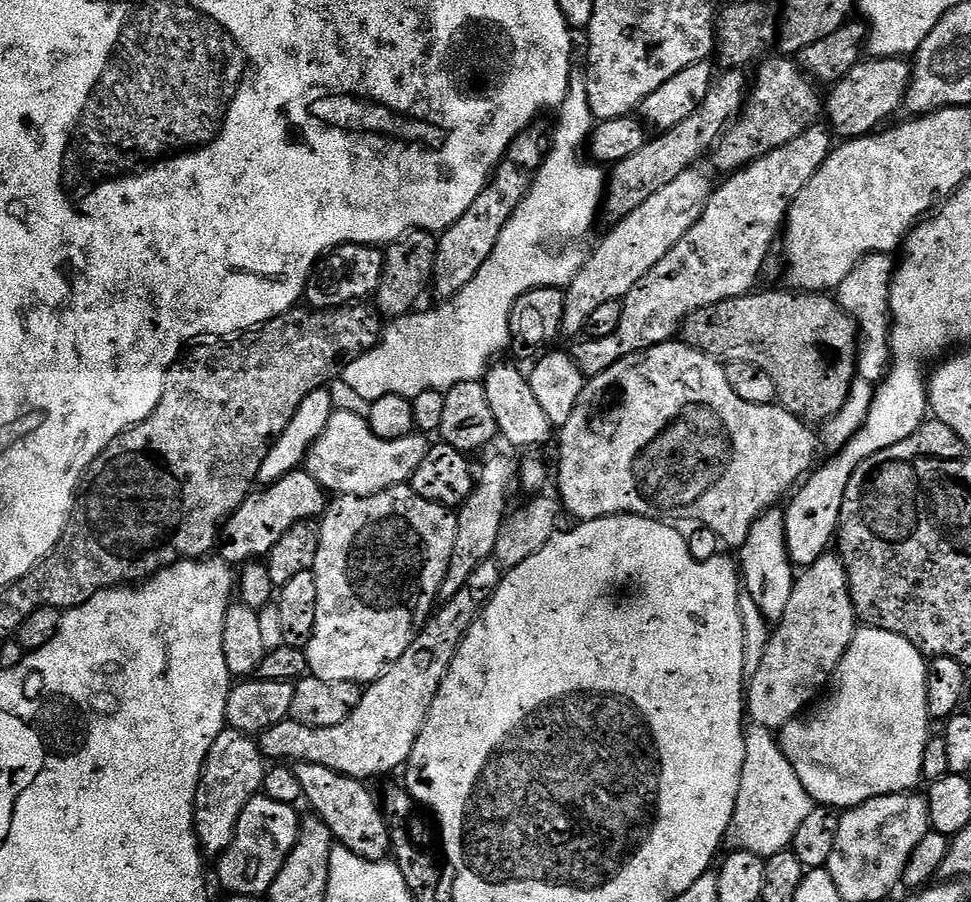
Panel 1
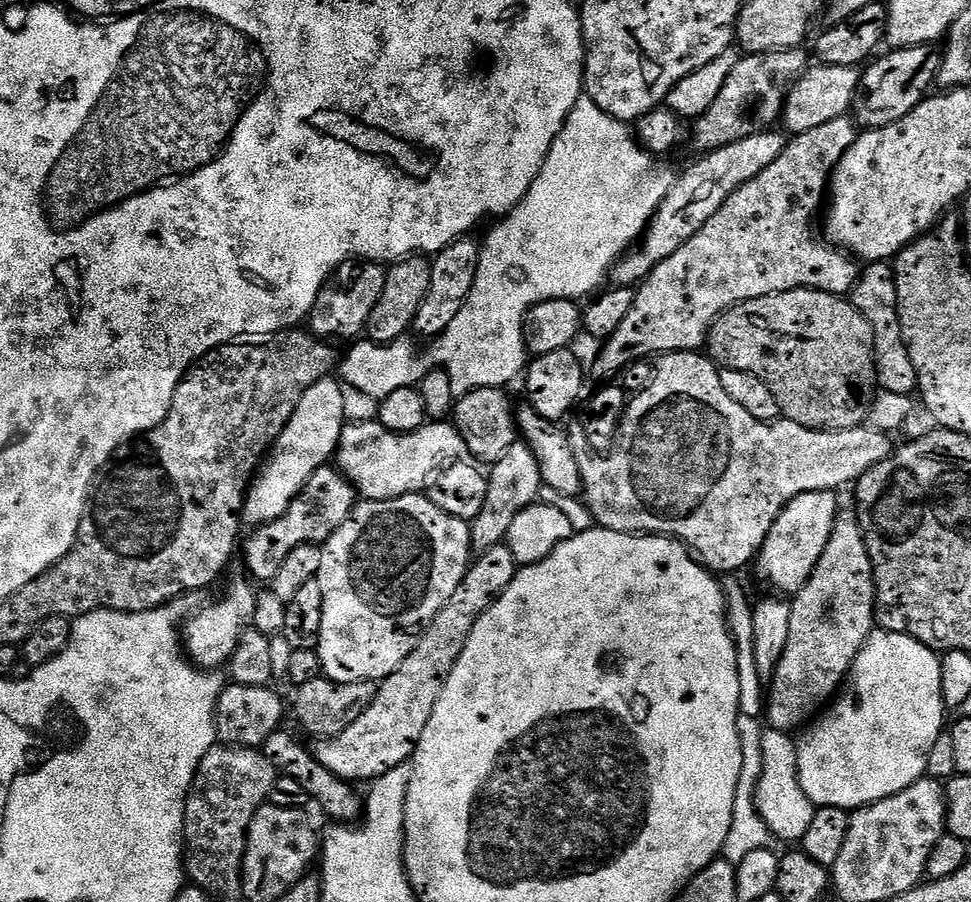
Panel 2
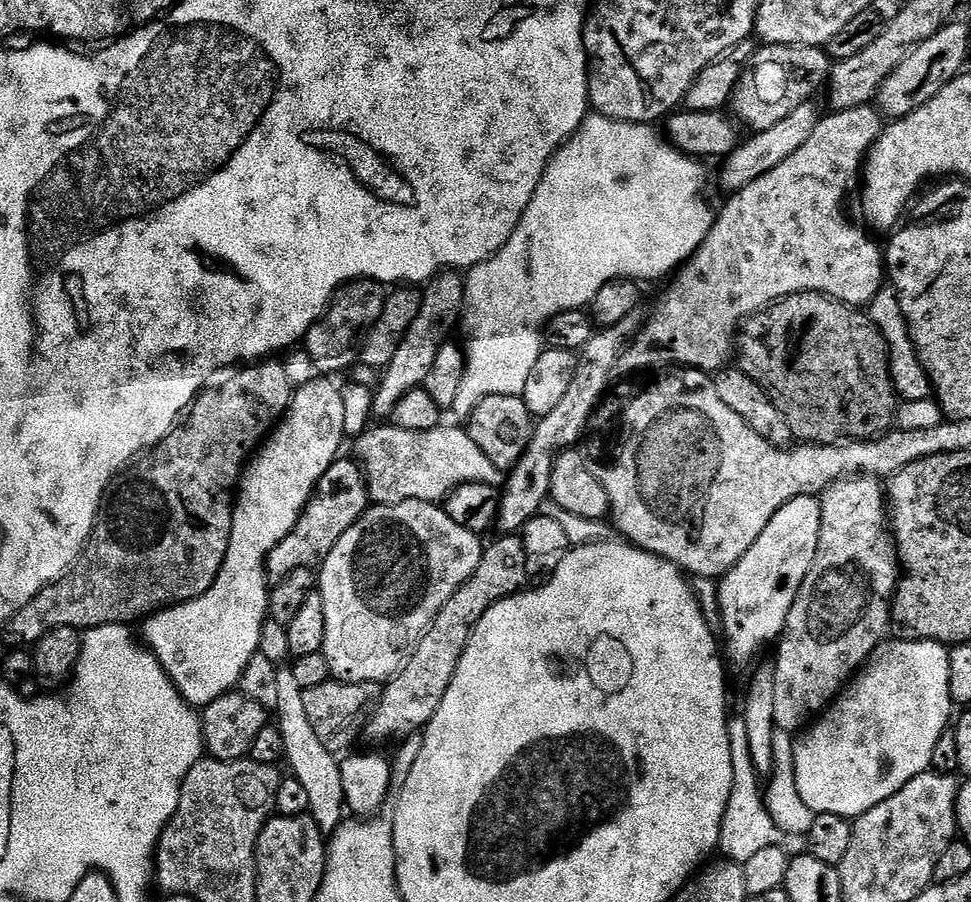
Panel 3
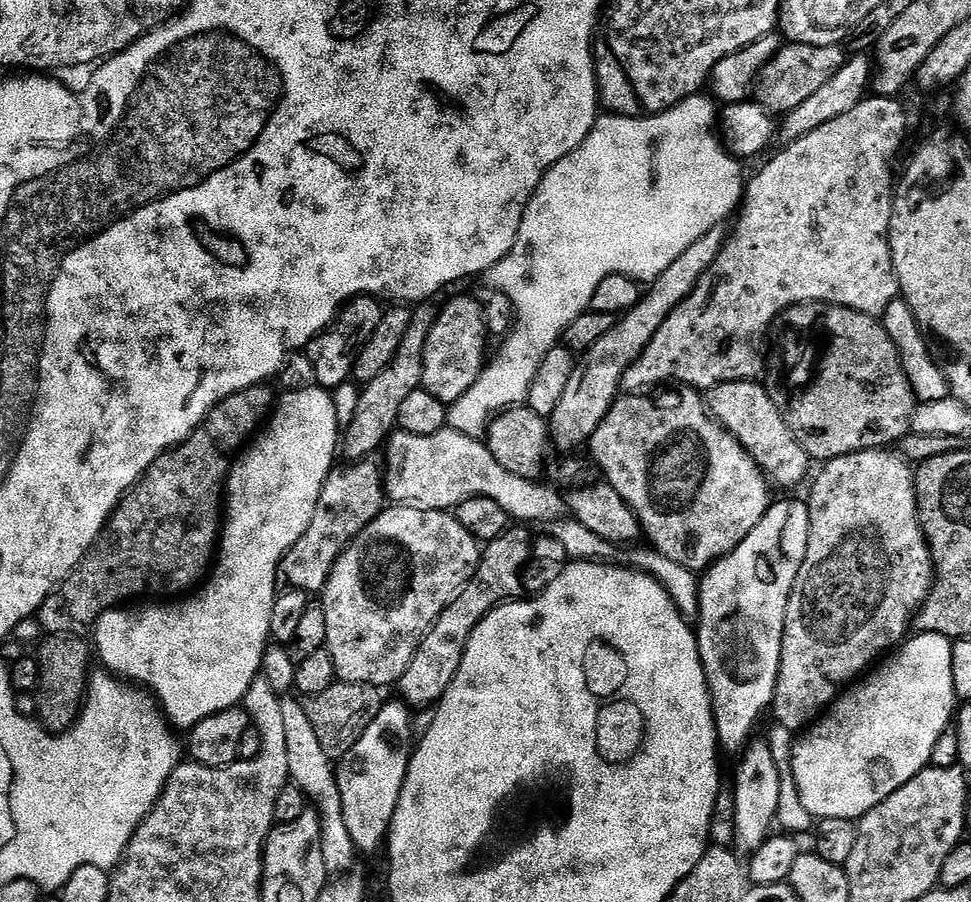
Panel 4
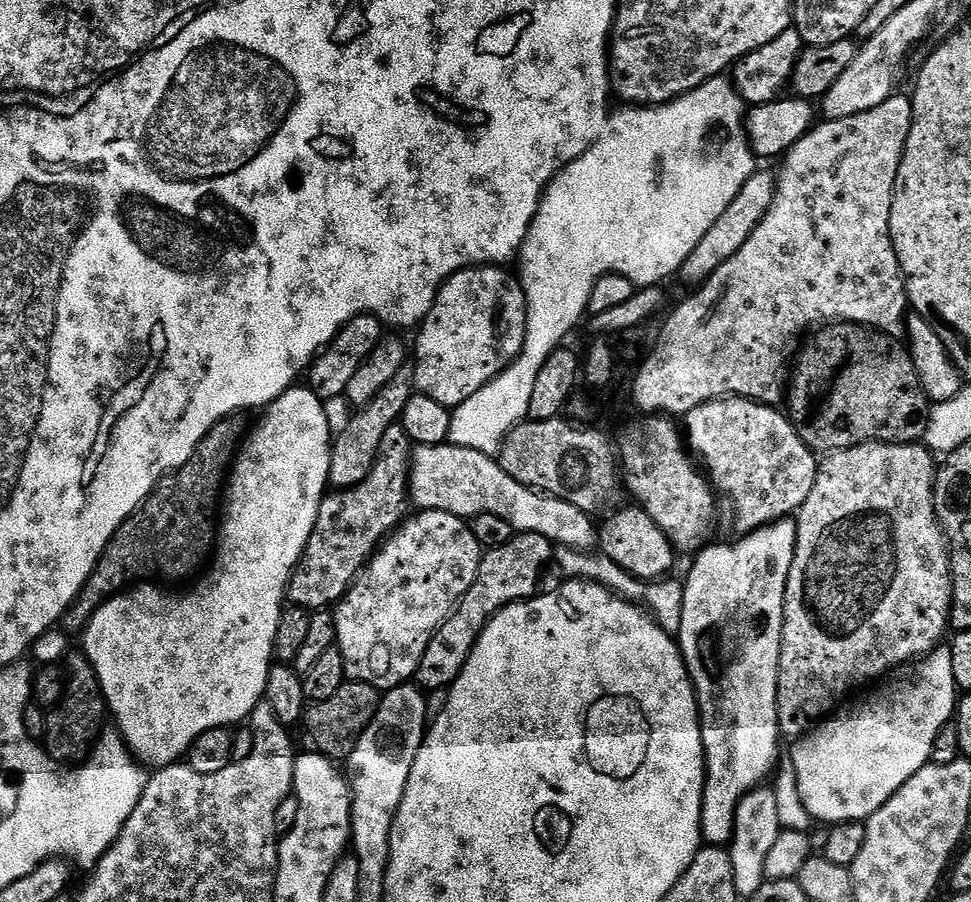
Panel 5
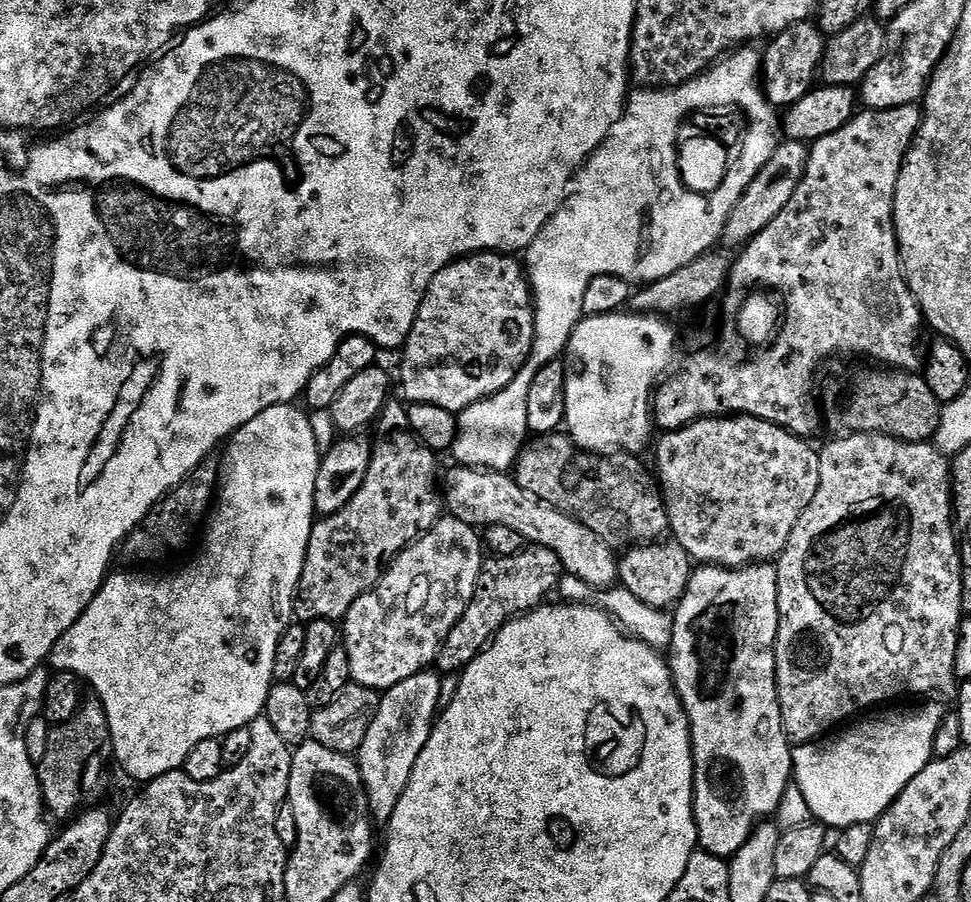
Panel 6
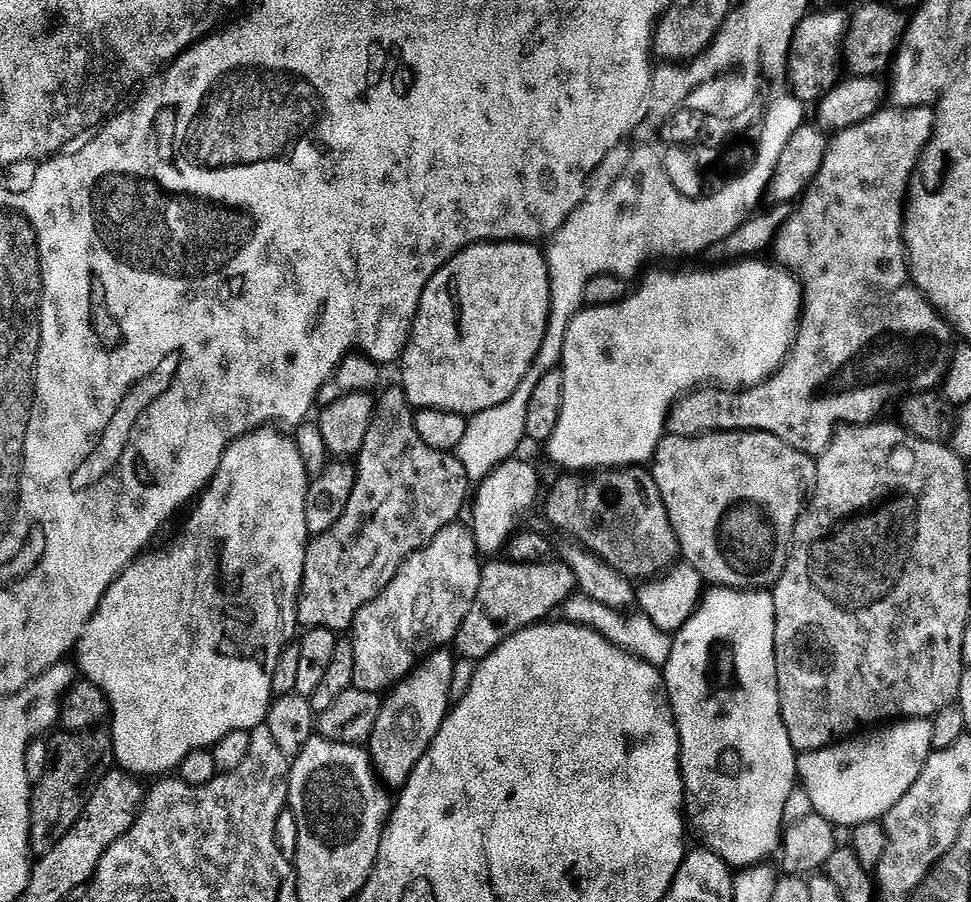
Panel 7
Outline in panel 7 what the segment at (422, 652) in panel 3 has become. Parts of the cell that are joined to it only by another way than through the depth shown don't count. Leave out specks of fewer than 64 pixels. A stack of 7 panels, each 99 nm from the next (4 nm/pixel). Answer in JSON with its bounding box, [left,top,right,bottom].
[454,558,577,660]

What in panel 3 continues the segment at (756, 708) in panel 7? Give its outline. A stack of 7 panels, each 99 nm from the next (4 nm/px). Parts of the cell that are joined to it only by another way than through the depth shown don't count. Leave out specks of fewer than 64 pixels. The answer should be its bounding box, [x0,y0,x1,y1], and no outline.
[718,496,822,668]

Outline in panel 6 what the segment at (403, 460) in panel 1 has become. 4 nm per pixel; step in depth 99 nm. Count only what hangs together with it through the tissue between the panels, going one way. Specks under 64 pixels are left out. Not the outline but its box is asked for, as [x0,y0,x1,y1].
[442,466,618,590]

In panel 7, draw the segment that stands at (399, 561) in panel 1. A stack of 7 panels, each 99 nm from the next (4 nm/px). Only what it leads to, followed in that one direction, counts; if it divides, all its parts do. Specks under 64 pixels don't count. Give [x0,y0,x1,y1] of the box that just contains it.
[350,522,482,693]

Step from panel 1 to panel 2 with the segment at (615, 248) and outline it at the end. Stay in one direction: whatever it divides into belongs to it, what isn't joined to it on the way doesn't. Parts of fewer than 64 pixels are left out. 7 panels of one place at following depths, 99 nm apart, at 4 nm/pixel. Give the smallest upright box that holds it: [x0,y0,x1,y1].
[610,130,786,286]

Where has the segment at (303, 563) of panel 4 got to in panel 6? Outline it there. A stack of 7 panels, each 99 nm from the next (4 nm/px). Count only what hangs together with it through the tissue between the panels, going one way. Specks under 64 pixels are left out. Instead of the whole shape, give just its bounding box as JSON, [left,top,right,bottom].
[294,399,442,621]

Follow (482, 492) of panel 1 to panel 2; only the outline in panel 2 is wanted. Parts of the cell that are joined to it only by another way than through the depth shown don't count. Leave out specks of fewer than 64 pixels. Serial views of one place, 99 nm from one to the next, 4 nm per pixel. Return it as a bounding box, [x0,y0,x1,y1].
[470,442,541,554]

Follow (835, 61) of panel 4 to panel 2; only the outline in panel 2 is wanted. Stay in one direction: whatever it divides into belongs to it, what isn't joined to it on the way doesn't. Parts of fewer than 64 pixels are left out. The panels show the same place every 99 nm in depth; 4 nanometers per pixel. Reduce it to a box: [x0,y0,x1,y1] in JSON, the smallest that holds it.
[690,48,810,154]

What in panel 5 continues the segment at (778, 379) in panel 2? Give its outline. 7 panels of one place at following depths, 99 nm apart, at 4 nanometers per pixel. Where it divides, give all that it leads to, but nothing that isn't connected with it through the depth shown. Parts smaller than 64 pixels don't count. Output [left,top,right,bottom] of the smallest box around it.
[786,324,930,454]

